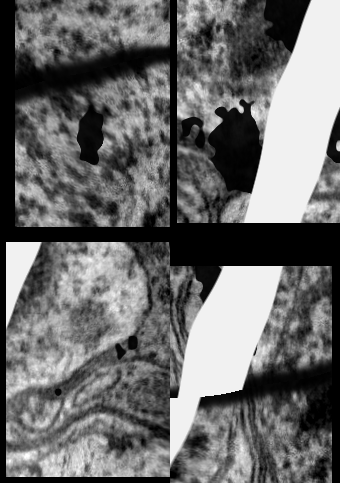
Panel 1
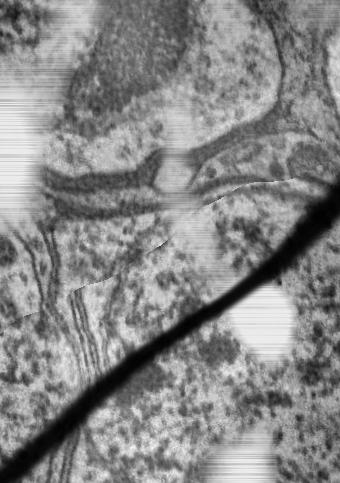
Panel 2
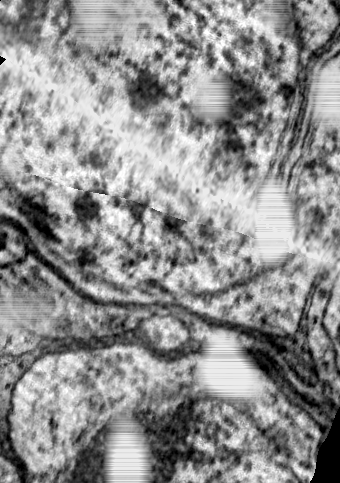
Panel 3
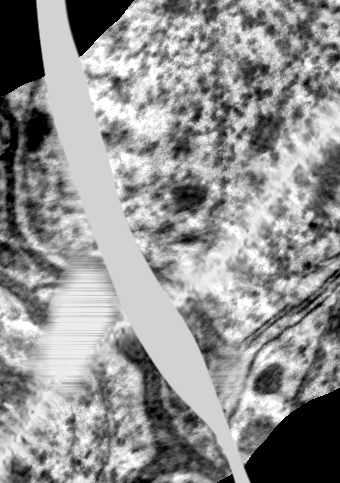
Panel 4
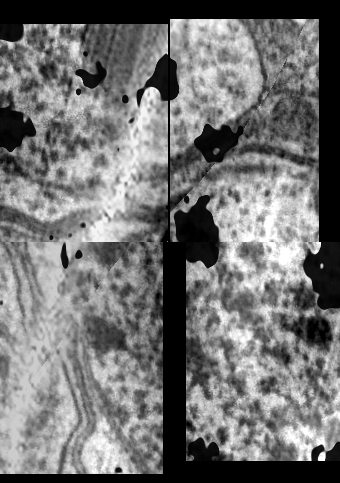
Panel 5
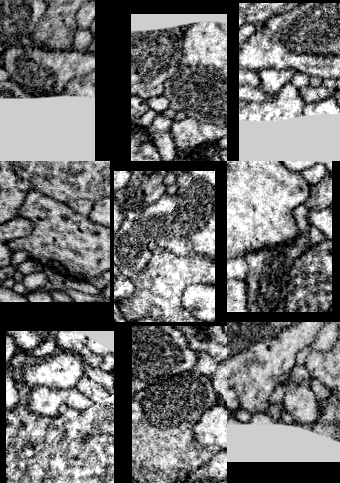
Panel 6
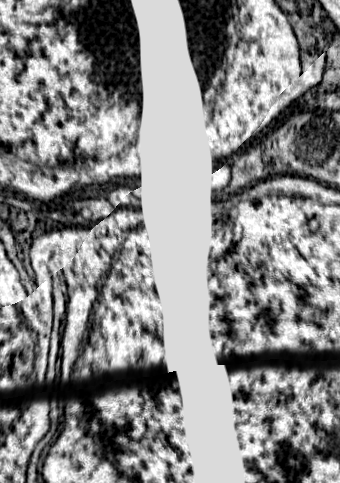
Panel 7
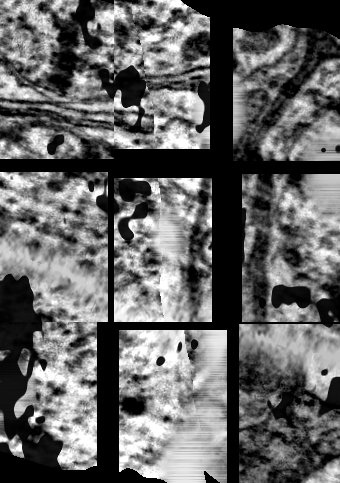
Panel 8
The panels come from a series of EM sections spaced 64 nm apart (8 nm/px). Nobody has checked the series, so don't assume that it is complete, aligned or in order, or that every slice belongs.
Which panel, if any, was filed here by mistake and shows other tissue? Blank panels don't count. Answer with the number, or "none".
6

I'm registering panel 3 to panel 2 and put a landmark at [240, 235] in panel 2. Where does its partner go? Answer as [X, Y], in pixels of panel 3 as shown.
[156, 249]

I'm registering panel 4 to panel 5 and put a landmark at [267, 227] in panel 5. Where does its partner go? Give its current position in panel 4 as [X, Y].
[124, 158]

